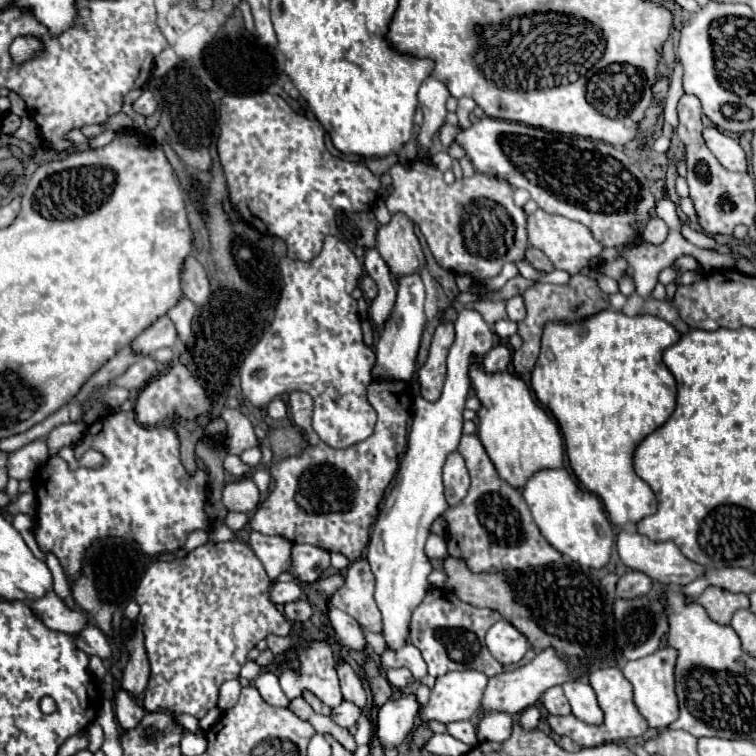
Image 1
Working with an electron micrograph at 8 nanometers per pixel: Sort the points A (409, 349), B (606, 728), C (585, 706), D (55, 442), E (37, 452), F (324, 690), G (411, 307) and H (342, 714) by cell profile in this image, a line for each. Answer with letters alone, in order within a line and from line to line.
A G
B
C
D
E
F
H

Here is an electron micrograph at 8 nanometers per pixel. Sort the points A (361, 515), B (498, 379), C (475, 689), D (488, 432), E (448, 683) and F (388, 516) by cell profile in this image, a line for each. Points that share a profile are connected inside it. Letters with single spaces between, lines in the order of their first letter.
A
B D
C E
F

